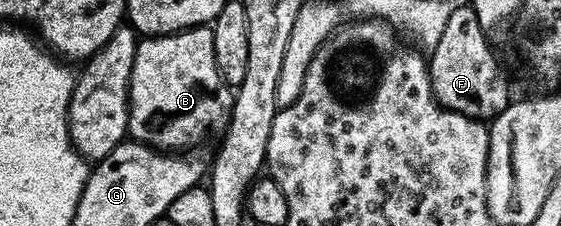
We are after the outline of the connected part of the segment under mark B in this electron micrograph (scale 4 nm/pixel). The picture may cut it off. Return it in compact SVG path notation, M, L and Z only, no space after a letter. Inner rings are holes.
M193 26L177 30L174 34L146 36L136 48L136 60L132 60L130 77L130 129L129 137L159 152L182 152L185 146L194 146L206 138L209 130L225 127L234 95L230 85L216 68L216 48L212 48L210 26Z

